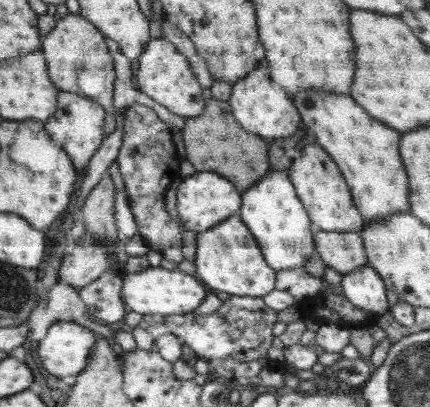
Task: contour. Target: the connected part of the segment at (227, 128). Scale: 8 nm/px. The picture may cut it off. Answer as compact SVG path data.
M209 98L202 114L186 119L182 135L187 160L198 172L215 171L244 192L268 175L271 165L268 165L266 143L239 124L227 101Z

